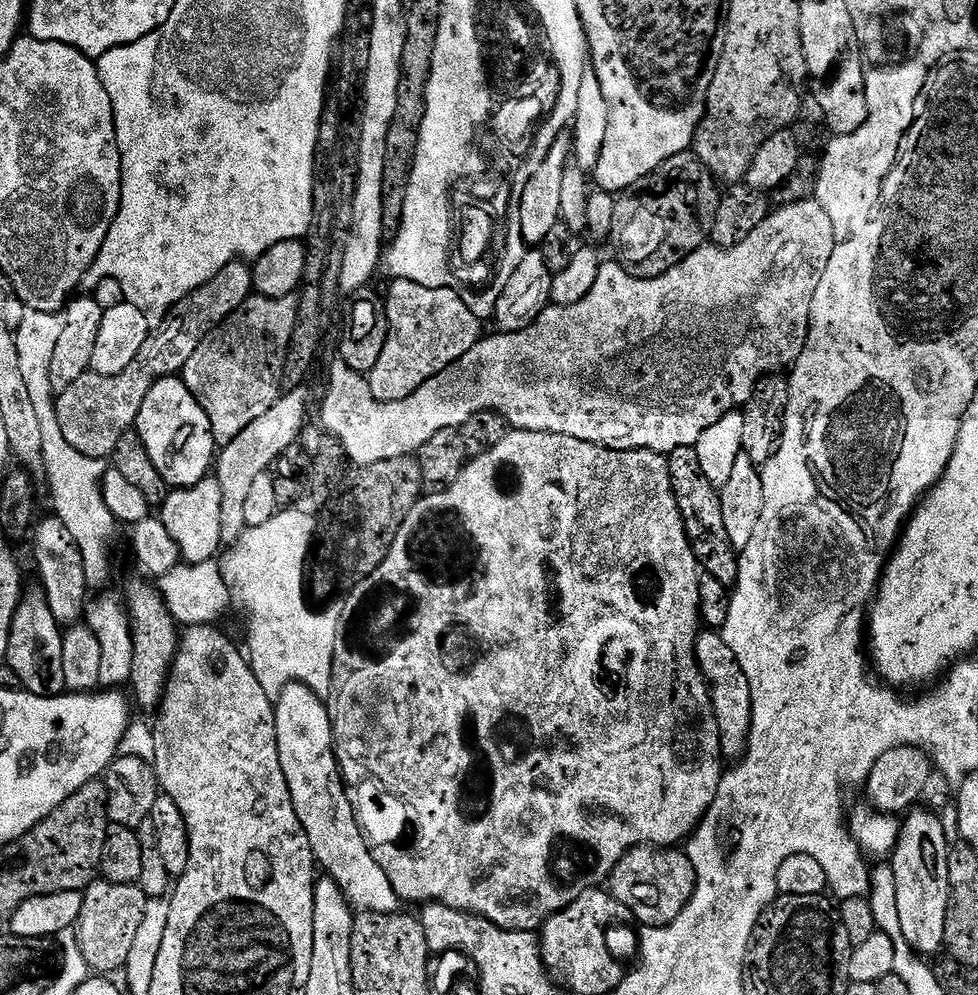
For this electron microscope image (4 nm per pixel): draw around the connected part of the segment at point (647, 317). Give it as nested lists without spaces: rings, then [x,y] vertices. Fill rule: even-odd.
[[[815,198],[796,200],[785,208],[773,211],[765,220],[753,230],[744,240],[733,248],[717,248],[705,246],[690,254],[678,266],[674,266],[666,274],[649,280],[639,280],[631,276],[618,263],[601,263],[598,278],[594,278],[594,287],[590,294],[582,298],[582,302],[574,302],[574,306],[561,308],[549,306],[526,330],[517,332],[497,331],[496,336],[485,335],[462,358],[458,358],[446,370],[430,378],[414,394],[394,402],[376,400],[370,390],[365,373],[350,370],[346,362],[339,358],[333,359],[332,373],[328,376],[328,393],[324,396],[324,405],[320,408],[320,420],[329,432],[329,437],[344,448],[344,455],[362,467],[368,468],[371,464],[384,464],[387,460],[400,460],[403,456],[419,453],[420,447],[438,430],[459,428],[479,412],[499,412],[513,429],[522,432],[549,432],[550,434],[566,434],[570,438],[582,438],[582,442],[594,442],[604,448],[613,448],[619,452],[641,448],[667,454],[679,448],[695,446],[698,438],[714,422],[718,422],[727,412],[743,409],[748,399],[754,394],[758,382],[769,373],[776,374],[796,363],[808,341],[808,327],[810,326],[810,306],[814,298],[814,290],[818,290],[818,282],[822,282],[822,274],[826,274],[826,266],[830,262],[830,254],[834,254],[834,226],[830,222],[830,214],[822,210],[822,206]]]

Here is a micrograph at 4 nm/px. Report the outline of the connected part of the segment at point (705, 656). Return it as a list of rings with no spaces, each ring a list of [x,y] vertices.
[[[704,630],[696,637],[696,665],[704,675],[712,693],[712,709],[718,724],[720,735],[720,751],[732,762],[743,757],[748,746],[748,731],[752,725],[752,695],[750,684],[746,682],[746,674],[742,674],[742,666],[738,658],[734,658],[734,650],[726,646],[723,635],[716,630]]]

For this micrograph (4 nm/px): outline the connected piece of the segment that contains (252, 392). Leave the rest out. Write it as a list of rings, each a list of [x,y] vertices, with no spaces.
[[[253,294],[200,343],[194,354],[190,354],[190,362],[186,362],[182,379],[202,410],[206,410],[206,418],[210,418],[210,430],[217,445],[223,446],[238,438],[238,434],[242,434],[250,422],[262,418],[262,414],[266,414],[266,410],[270,410],[270,406],[274,406],[274,402],[282,395],[280,375],[288,343],[294,334],[297,301],[295,295],[266,298]]]

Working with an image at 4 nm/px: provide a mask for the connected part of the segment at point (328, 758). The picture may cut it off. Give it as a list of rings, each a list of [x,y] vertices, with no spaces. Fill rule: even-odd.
[[[287,684],[275,697],[274,707],[282,774],[286,774],[286,786],[298,814],[298,822],[302,822],[302,830],[306,830],[317,865],[336,880],[348,904],[357,909],[366,912],[401,911],[400,895],[390,886],[390,880],[382,874],[378,862],[374,862],[368,841],[348,800],[348,790],[340,774],[332,742],[329,705],[305,684]]]

